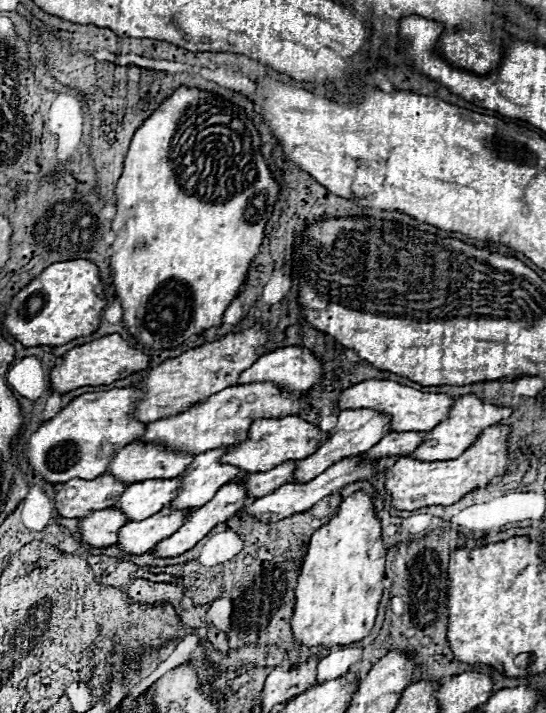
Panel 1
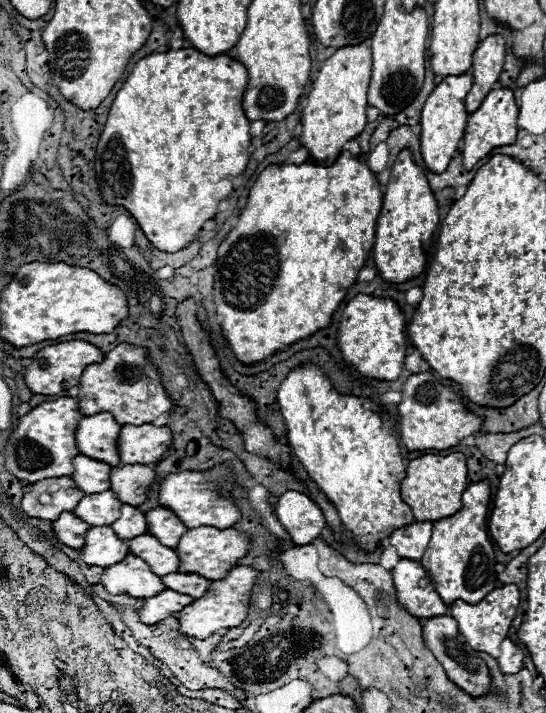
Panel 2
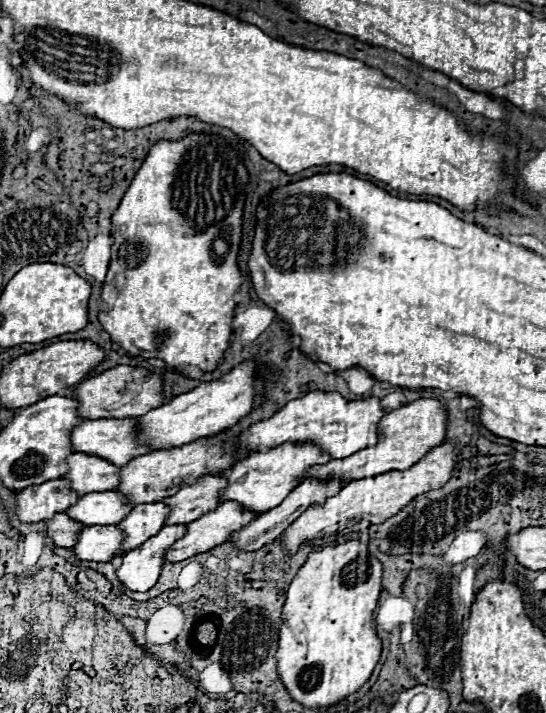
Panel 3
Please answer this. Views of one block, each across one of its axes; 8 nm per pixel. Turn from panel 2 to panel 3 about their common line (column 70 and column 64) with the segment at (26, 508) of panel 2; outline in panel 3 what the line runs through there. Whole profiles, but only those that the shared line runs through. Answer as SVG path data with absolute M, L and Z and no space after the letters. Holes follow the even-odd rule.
M64 478L36 484L34 488L22 488L16 492L16 514L20 522L40 522L52 518L56 512L64 512L80 498Z

